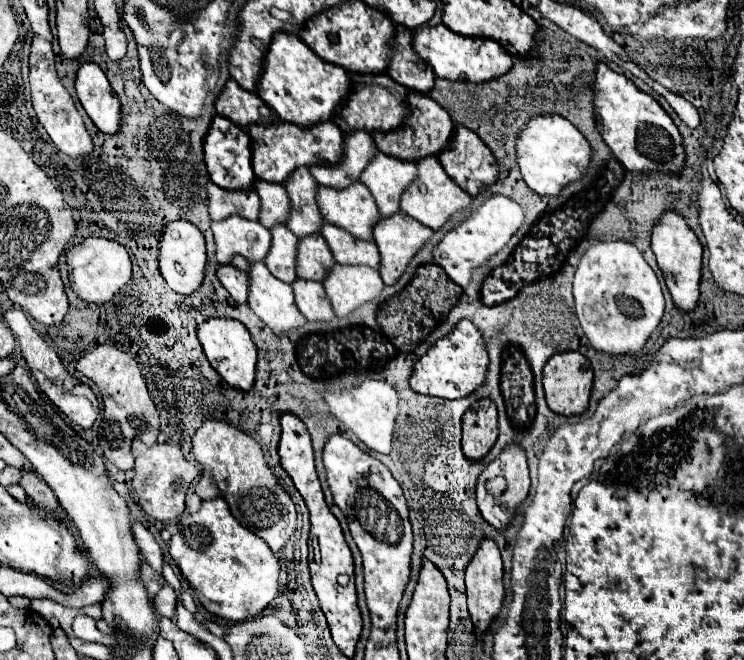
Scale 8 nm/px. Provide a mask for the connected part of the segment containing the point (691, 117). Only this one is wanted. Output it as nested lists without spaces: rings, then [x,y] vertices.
[[[653,82],[653,90],[659,92],[659,94],[671,104],[671,108],[677,112],[677,116],[679,116],[689,128],[697,128],[697,126],[699,126],[701,118],[699,118],[699,112],[697,112],[697,108],[695,108],[693,104],[689,104],[689,102],[687,102],[685,98],[681,98],[679,94],[669,92],[667,88],[663,88],[663,86],[657,84],[657,82]]]

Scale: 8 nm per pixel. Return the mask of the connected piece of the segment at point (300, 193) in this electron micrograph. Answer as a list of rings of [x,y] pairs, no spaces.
[[[297,168],[297,172],[289,176],[289,182],[285,184],[285,188],[293,204],[287,228],[297,238],[319,234],[325,220],[317,206],[319,184],[313,180],[309,168]]]

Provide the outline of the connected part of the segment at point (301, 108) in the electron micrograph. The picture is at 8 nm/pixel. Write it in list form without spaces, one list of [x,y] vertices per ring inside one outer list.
[[[277,34],[269,46],[269,54],[265,56],[257,94],[271,110],[279,114],[281,120],[297,124],[301,128],[311,128],[319,122],[333,120],[335,110],[345,104],[349,86],[351,80],[345,68],[321,60],[301,38],[291,34]]]

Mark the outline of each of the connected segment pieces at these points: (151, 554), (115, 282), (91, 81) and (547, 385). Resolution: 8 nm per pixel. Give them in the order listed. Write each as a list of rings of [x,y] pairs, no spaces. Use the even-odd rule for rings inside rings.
[[[135,522],[135,524],[133,524],[133,536],[135,536],[135,540],[137,540],[139,548],[141,548],[141,554],[143,554],[145,562],[149,562],[155,570],[161,570],[163,552],[161,552],[161,548],[159,548],[157,540],[153,538],[153,534],[151,534],[145,526],[141,526],[141,524]]]
[[[87,238],[81,244],[67,250],[69,282],[73,292],[91,304],[105,304],[131,280],[131,258],[127,250],[105,238]]]
[[[81,64],[75,90],[87,116],[103,134],[117,134],[121,128],[121,104],[103,70],[93,64]]]
[[[579,352],[555,354],[553,358],[549,358],[549,362],[543,368],[543,388],[545,388],[547,406],[555,414],[563,414],[563,416],[583,414],[589,406],[591,386],[593,386],[593,368],[589,360]]]

